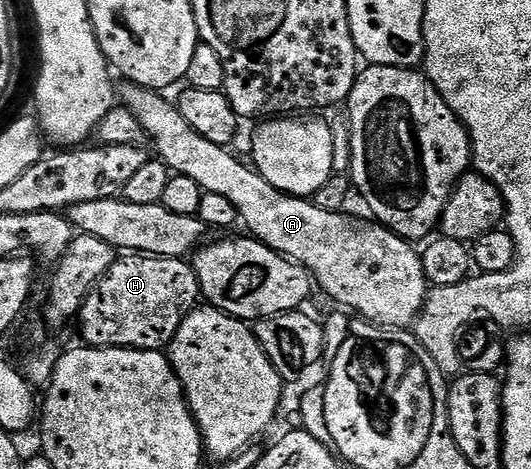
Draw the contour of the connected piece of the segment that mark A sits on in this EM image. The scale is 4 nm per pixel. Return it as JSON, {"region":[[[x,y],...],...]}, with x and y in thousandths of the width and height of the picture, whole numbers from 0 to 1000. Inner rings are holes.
{"region":[[[249,179],[230,186],[230,192],[228,186],[224,192],[226,224],[241,230],[258,249],[273,277],[275,296],[282,305],[288,301],[286,318],[292,328],[296,318],[294,335],[309,345],[326,371],[360,375],[360,384],[367,384],[367,392],[375,392],[384,412],[422,418],[426,426],[435,426],[435,435],[443,435],[446,446],[448,467],[458,482],[461,473],[463,486],[469,488],[463,493],[524,542],[535,542],[539,550],[573,567],[588,584],[591,603],[603,616],[606,610],[642,650],[637,655],[684,676],[693,687],[706,687],[712,695],[770,699],[783,689],[800,652],[800,638],[808,631],[812,603],[800,593],[791,539],[783,531],[778,535],[776,514],[753,507],[742,490],[731,490],[708,471],[685,473],[684,467],[663,465],[657,452],[640,448],[616,452],[582,422],[557,422],[552,414],[535,414],[525,401],[503,392],[503,384],[495,384],[495,375],[486,371],[467,343],[452,345],[437,328],[437,318],[384,296],[347,254],[335,228],[311,211],[309,198]]]}

